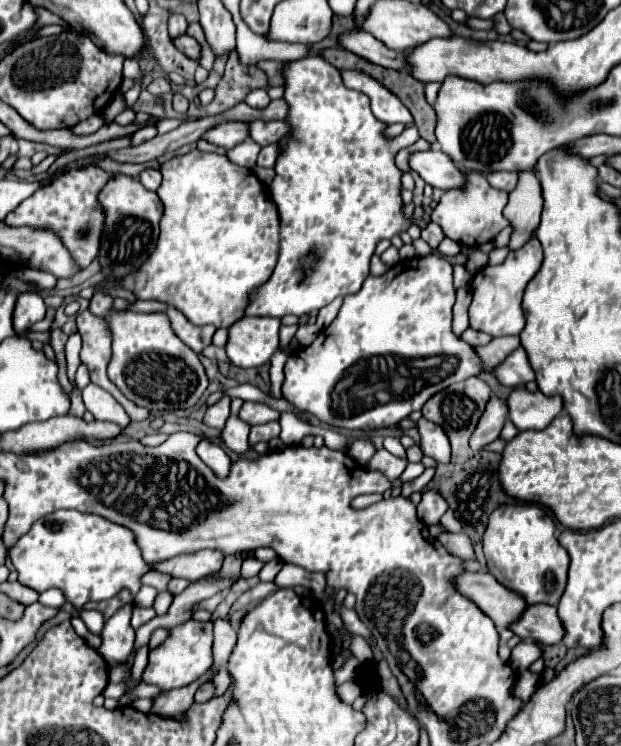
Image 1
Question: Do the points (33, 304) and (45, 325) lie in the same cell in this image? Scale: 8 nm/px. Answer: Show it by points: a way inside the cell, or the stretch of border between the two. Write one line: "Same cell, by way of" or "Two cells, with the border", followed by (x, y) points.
Two cells, with the border (30, 331), (30, 328), (34, 324), (36, 324), (39, 321), (42, 321), (45, 318), (46, 311), (48, 310), (48, 308)

